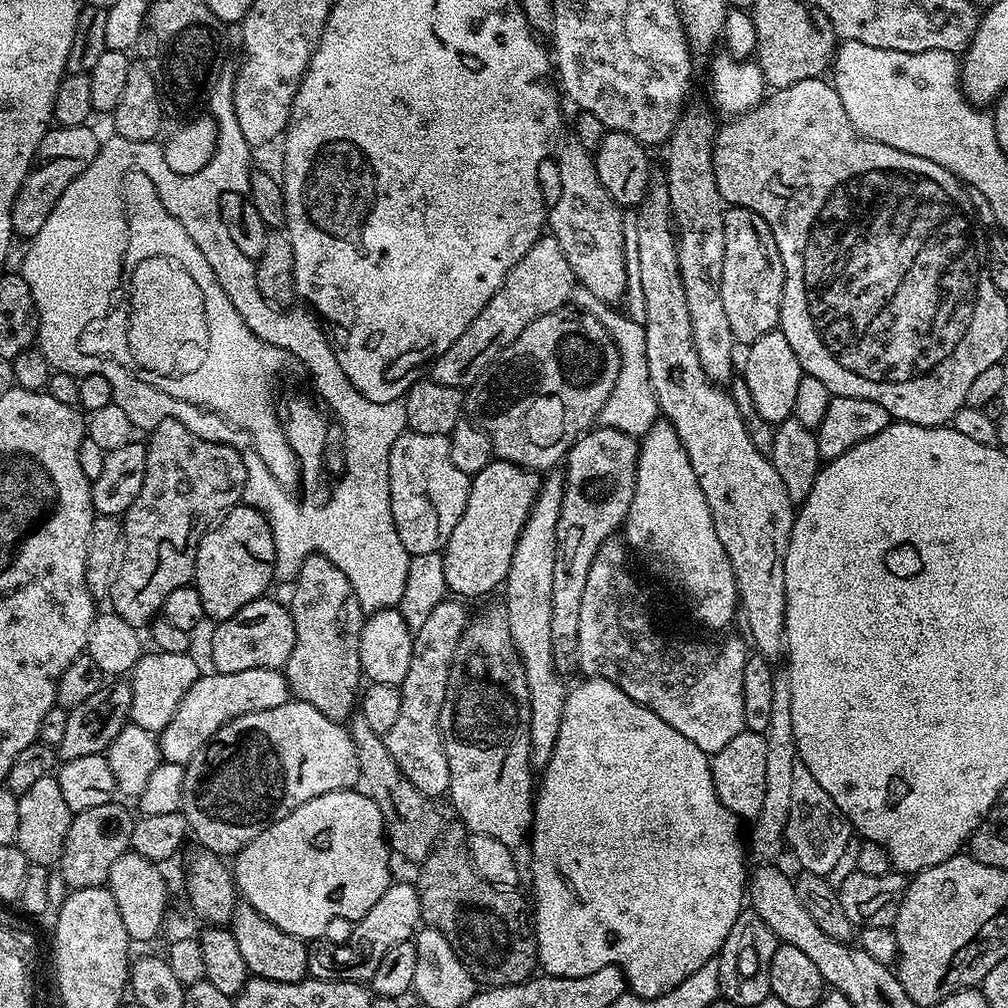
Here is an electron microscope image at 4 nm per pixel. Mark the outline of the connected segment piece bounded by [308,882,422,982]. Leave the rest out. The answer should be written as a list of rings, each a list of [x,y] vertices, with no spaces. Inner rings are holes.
[[[393,882],[388,889],[370,906],[364,917],[355,921],[352,941],[349,944],[331,944],[327,938],[321,938],[308,944],[308,976],[313,980],[346,980],[349,982],[371,982],[374,970],[386,958],[390,946],[406,942],[415,937],[421,927],[420,894],[415,883],[399,884]]]

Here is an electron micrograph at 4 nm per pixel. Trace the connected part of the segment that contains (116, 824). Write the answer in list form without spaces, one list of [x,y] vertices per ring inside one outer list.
[[[120,802],[93,806],[91,810],[75,813],[58,865],[61,878],[69,884],[67,887],[75,890],[107,885],[110,866],[114,866],[114,862],[118,862],[118,858],[122,858],[122,854],[132,847],[133,823],[134,816]]]

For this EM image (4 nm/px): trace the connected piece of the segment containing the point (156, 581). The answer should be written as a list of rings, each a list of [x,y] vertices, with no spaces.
[[[179,420],[162,422],[157,428],[151,429],[149,436],[152,437],[146,440],[148,450],[146,454],[146,478],[142,478],[142,490],[138,490],[138,498],[134,498],[134,502],[122,517],[122,555],[120,557],[120,566],[116,569],[116,581],[112,583],[112,591],[110,593],[110,601],[112,600],[112,604],[110,604],[111,611],[117,612],[123,620],[130,622],[133,626],[141,626],[140,624],[144,623],[144,625],[147,625],[157,619],[158,613],[163,609],[166,598],[170,594],[170,590],[178,590],[193,583],[196,575],[196,555],[202,538],[224,513],[243,501],[244,489],[246,488],[246,466],[242,462],[238,450],[234,450],[229,444],[206,442],[202,438],[198,438],[195,432],[188,430]]]

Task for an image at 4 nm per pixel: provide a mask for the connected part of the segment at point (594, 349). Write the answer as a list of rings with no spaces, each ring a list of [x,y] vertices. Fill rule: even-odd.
[[[568,311],[534,318],[534,322],[530,322],[530,326],[526,326],[510,346],[501,350],[490,366],[486,366],[479,380],[467,389],[464,401],[467,419],[484,431],[497,460],[533,470],[555,469],[552,467],[567,457],[569,448],[597,423],[600,411],[615,386],[620,366],[615,341],[587,311]]]

